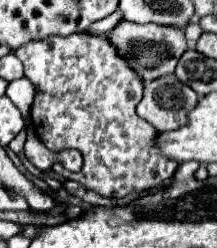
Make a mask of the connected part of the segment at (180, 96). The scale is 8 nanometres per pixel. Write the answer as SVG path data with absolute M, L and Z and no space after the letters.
M171 74L145 84L145 94L137 104L137 114L159 132L169 132L189 122L187 114L197 106L197 102L199 96Z

